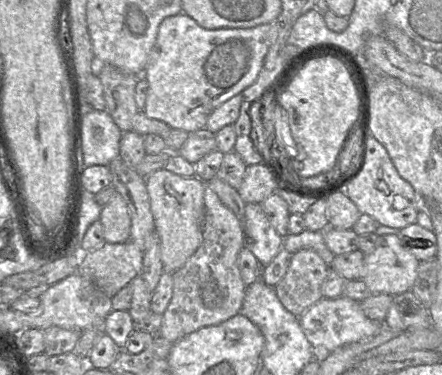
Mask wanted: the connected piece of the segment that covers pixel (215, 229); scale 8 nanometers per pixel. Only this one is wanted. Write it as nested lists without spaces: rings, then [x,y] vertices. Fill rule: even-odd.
[[[208,187],[204,191],[204,205],[202,243],[185,264],[172,273],[172,298],[162,314],[158,334],[172,343],[202,327],[219,324],[236,315],[242,307],[247,287],[237,264],[238,254],[245,245],[243,226]]]

